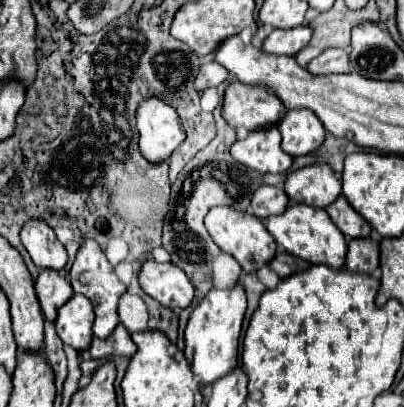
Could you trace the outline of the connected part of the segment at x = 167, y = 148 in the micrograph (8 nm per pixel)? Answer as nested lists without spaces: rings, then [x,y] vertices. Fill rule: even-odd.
[[[145,97],[137,107],[139,149],[151,161],[167,161],[173,149],[185,139],[181,119],[173,107],[159,97]]]

